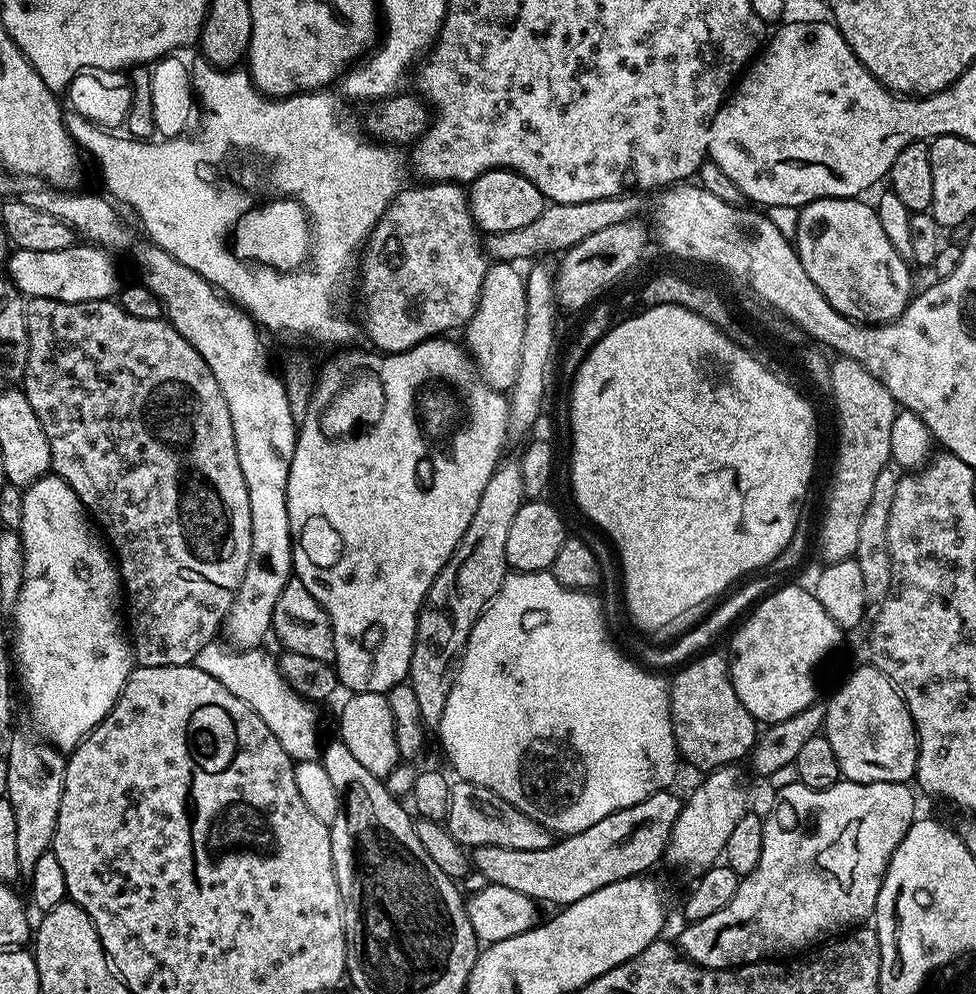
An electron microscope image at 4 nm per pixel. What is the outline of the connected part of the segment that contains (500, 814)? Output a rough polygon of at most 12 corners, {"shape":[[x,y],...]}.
{"shape":[[452,784],[444,824],[469,849],[556,840],[488,787]]}

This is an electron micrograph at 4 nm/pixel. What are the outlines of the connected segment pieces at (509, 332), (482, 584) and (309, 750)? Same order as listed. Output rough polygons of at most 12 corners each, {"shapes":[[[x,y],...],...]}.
{"shapes":[[[489,267],[463,329],[479,379],[507,393],[526,330],[525,277]],[[519,463],[486,482],[416,615],[407,683],[439,729],[470,634],[510,574]],[[260,648],[194,664],[242,698],[294,762],[321,755],[311,703]]]}

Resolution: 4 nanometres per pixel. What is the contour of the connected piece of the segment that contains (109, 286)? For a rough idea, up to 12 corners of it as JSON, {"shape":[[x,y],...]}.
{"shape":[[77,242],[22,250],[8,277],[28,298],[110,300],[117,257]]}

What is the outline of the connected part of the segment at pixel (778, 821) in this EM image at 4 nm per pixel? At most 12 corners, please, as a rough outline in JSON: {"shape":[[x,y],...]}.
{"shape":[[799,782],[734,898],[680,932],[703,968],[867,921],[908,784]]}

